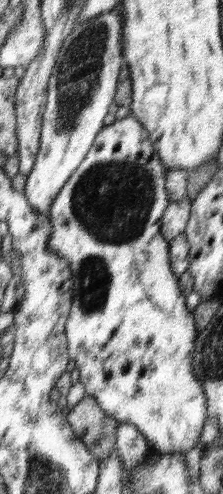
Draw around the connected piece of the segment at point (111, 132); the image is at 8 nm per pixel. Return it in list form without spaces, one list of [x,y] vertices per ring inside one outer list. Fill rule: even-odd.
[[[129,113],[122,119],[116,119],[112,124],[104,126],[102,131],[98,132],[98,135],[95,137],[94,143],[92,147],[88,150],[86,157],[82,160],[82,164],[74,171],[74,174],[70,177],[70,180],[66,182],[64,187],[60,189],[60,193],[58,196],[54,198],[54,202],[52,206],[50,206],[49,217],[52,224],[52,235],[50,235],[50,241],[48,241],[49,249],[65,257],[68,260],[69,268],[72,272],[72,307],[70,309],[68,318],[65,323],[65,336],[68,343],[68,353],[70,359],[74,359],[75,367],[79,368],[80,371],[80,383],[84,386],[85,395],[92,396],[97,402],[98,405],[102,408],[102,411],[105,411],[109,416],[112,416],[116,421],[130,423],[135,425],[146,438],[146,442],[151,449],[154,449],[156,452],[161,454],[185,454],[188,453],[189,450],[192,450],[194,447],[200,445],[199,437],[200,432],[202,431],[202,427],[204,427],[204,423],[206,423],[207,419],[207,405],[205,393],[203,392],[203,385],[198,381],[198,378],[194,375],[194,370],[192,369],[192,358],[194,351],[194,342],[196,341],[197,329],[195,326],[194,315],[188,309],[186,309],[186,295],[182,293],[182,288],[179,285],[179,278],[177,278],[174,273],[172,273],[172,266],[169,256],[169,243],[166,242],[166,239],[162,238],[160,234],[160,225],[162,216],[164,216],[164,212],[166,212],[166,208],[169,205],[169,194],[165,188],[166,182],[166,173],[167,169],[162,165],[161,159],[159,155],[155,152],[153,143],[149,140],[149,135],[144,126],[138,121],[132,113]]]

